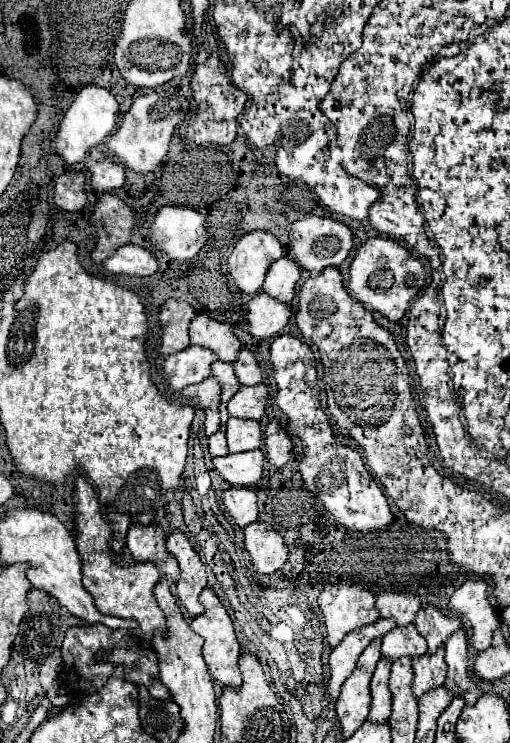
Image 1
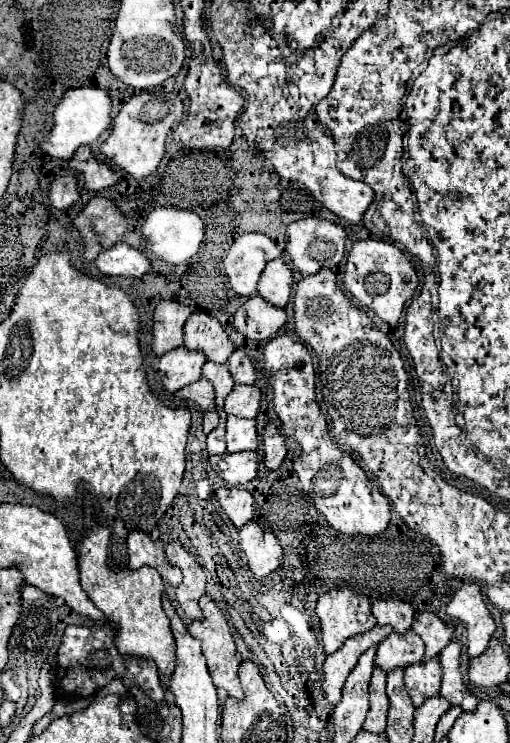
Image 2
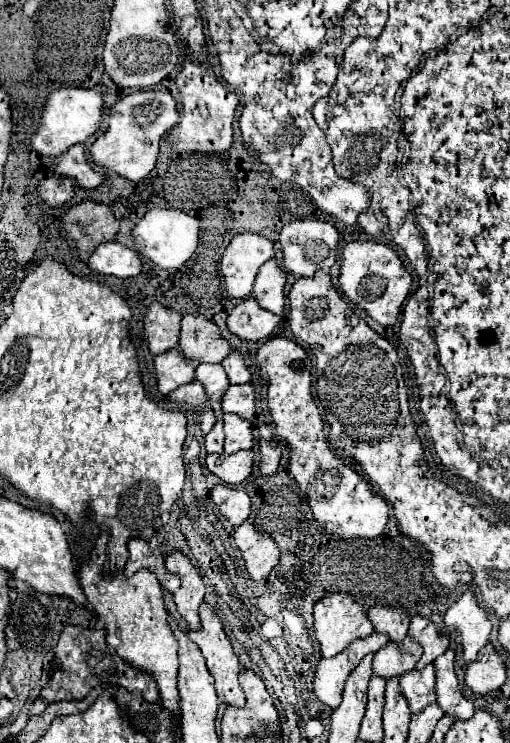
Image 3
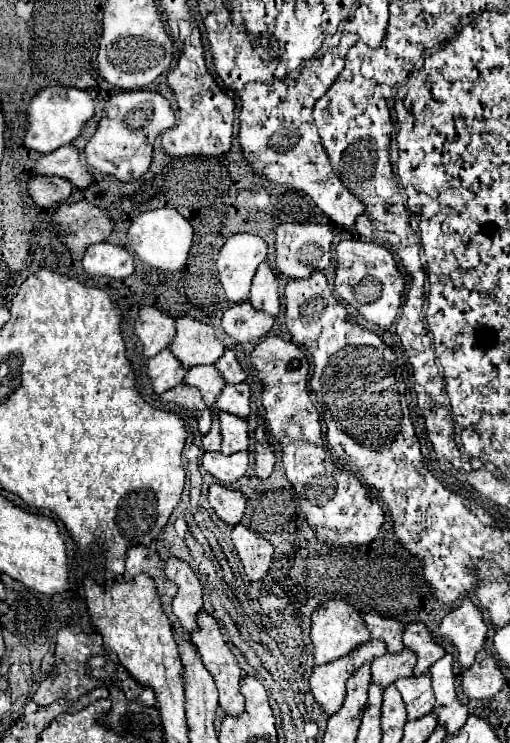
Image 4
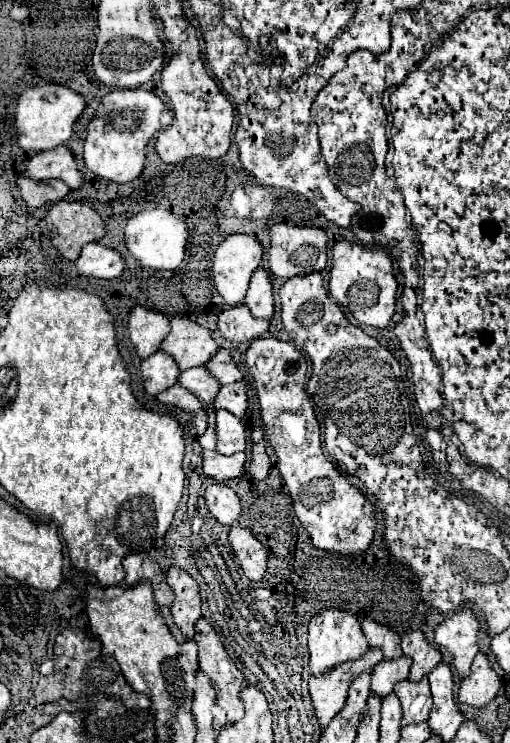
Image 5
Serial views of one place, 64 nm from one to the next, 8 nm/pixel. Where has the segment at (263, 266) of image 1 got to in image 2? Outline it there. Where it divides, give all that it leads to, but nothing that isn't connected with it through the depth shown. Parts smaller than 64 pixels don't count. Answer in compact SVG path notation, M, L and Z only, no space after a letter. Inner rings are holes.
M262 232L238 236L222 262L234 292L238 296L256 294L256 286L264 266L270 260L280 258L280 254L282 252L278 244Z

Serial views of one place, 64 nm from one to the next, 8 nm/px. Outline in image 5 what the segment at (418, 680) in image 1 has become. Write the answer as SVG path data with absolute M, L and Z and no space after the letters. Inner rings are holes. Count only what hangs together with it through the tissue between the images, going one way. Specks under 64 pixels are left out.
M428 678L420 680L416 684L412 684L410 680L402 680L400 684L396 684L394 692L400 698L402 710L404 710L402 726L428 720L428 714L432 708L432 694L430 694L430 686L428 686Z

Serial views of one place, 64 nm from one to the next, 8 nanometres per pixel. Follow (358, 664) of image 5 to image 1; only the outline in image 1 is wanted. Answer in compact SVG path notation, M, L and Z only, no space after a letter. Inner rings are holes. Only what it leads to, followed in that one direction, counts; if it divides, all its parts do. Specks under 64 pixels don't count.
M380 618L376 620L376 624L366 624L364 628L356 630L356 632L348 632L348 636L344 636L344 640L332 650L330 654L330 692L334 698L338 698L340 694L340 686L344 684L344 680L354 672L356 662L360 658L360 654L364 652L364 648L376 640L378 636L382 638L388 630L392 630L396 626L396 620L392 618Z

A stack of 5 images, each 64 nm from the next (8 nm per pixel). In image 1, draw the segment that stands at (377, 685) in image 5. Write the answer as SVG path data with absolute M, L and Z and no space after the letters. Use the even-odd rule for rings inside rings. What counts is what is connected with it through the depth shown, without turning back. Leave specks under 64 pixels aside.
M408 624L404 628L392 628L382 638L382 656L396 660L400 656L422 656L428 652L426 640L416 632L414 624Z

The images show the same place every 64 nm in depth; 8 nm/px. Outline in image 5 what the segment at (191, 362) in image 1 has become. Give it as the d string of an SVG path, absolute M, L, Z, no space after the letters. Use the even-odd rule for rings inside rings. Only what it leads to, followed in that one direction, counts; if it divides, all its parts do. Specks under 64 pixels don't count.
M160 350L154 356L146 358L142 362L140 370L142 370L142 376L144 376L146 392L152 394L152 396L174 386L178 382L178 376L180 376L178 364L170 358L169 354Z

